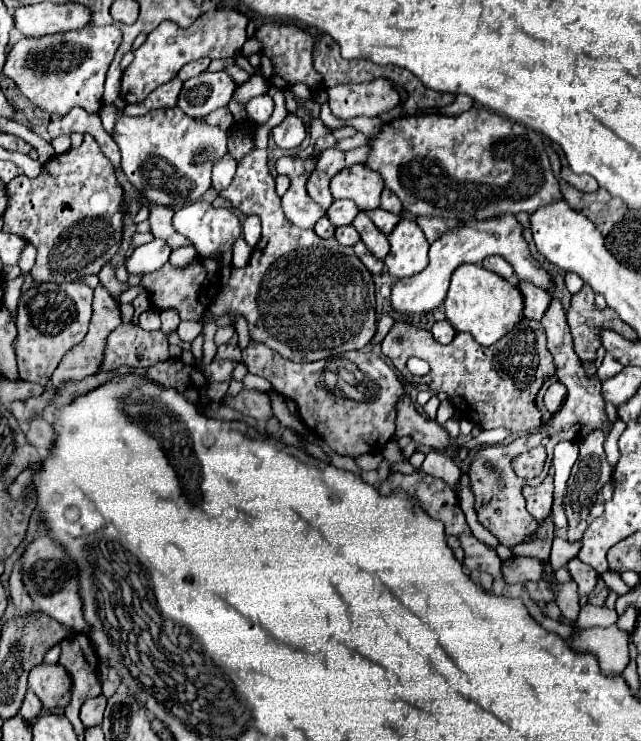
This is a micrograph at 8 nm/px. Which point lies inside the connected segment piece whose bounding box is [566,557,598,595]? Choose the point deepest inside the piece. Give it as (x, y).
(584, 575)

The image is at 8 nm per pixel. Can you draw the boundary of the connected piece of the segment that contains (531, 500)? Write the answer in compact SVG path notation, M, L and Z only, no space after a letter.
M548 475L538 487L530 487L530 485L522 487L526 509L538 523L542 523L542 519L546 519L546 515L552 513L552 491L554 491L552 475Z

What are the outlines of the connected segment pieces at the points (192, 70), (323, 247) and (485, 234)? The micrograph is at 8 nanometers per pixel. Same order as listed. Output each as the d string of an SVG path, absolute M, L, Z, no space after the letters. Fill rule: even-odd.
M198 59L198 61L190 61L190 63L186 63L186 65L180 69L178 77L180 77L182 81L186 81L186 79L190 79L190 77L196 77L196 75L204 73L204 71L208 69L208 65L210 65L210 59Z
M272 87L270 97L276 103L272 119L266 125L252 127L256 137L256 151L246 155L238 163L238 171L230 187L220 193L222 197L230 199L232 205L240 209L244 215L252 215L252 213L260 215L262 237L260 243L254 247L248 265L242 269L232 269L232 277L222 287L220 295L212 301L210 312L213 318L227 316L230 311L244 315L250 327L250 339L268 345L270 349L278 351L282 357L290 361L318 361L332 355L340 355L344 351L364 349L376 335L376 299L374 299L372 275L370 271L366 271L362 261L354 255L352 247L344 247L336 239L322 239L312 229L298 229L292 223L288 223L288 219L284 217L280 207L280 195L276 193L274 177L270 175L270 169L266 165L266 145L268 145L270 129L282 123L288 111L284 101L284 91Z
M506 213L500 217L494 217L490 221L480 221L480 223L468 223L462 225L454 231L444 233L440 239L436 239L430 245L430 263L426 269L422 269L420 273L416 273L414 277L406 277L400 279L394 287L392 287L392 309L400 311L400 313L422 313L422 311L432 311L436 307L442 305L442 301L446 299L446 291L450 285L450 277L454 273L454 269L458 269L464 263L474 263L480 265L486 257L490 255L500 255L504 257L516 273L516 279L522 281L530 281L542 289L552 289L554 281L550 277L550 273L546 269L542 269L542 265L532 257L528 243L522 237L522 225L514 219L514 215Z

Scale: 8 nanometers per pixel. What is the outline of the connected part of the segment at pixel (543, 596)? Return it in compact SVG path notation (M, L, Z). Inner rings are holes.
M528 581L526 589L534 601L546 601L548 603L554 599L554 591L550 591L550 583L546 583L546 581Z

